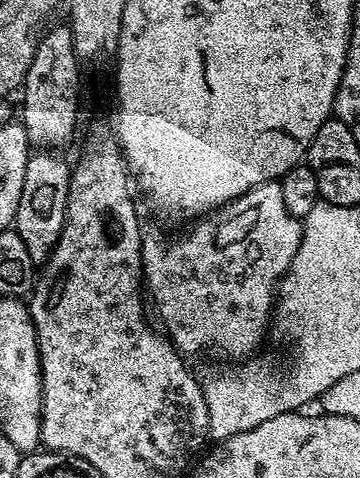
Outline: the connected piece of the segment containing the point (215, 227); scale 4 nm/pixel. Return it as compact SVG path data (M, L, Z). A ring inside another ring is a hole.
M268 181L220 205L212 213L196 218L190 225L193 226L178 237L168 237L157 229L142 232L141 272L148 304L152 312L153 309L157 312L160 328L178 353L209 352L237 357L233 359L252 358L265 337L265 328L268 325L270 328L277 287L301 246L302 218L287 211L280 184Z

